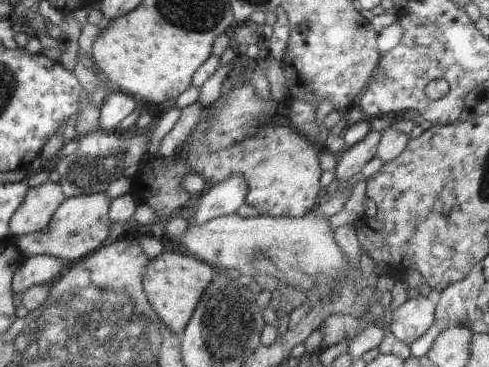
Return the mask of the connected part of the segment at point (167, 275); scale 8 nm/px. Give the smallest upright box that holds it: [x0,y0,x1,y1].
[142,247,216,335]

